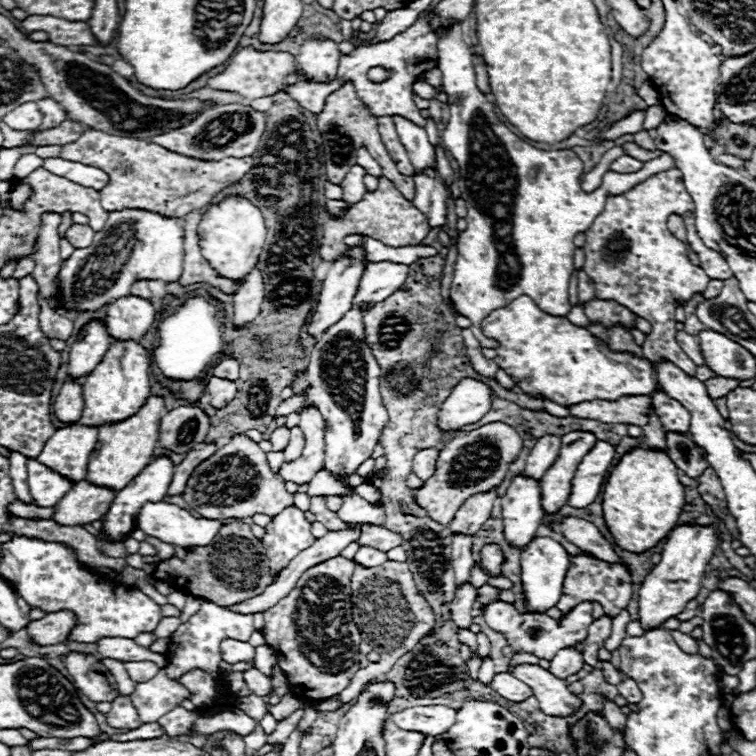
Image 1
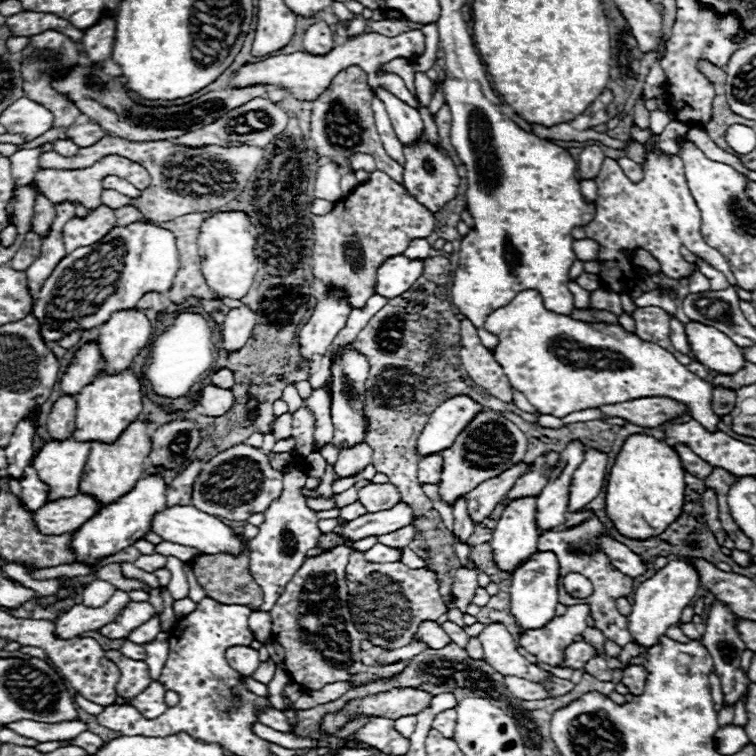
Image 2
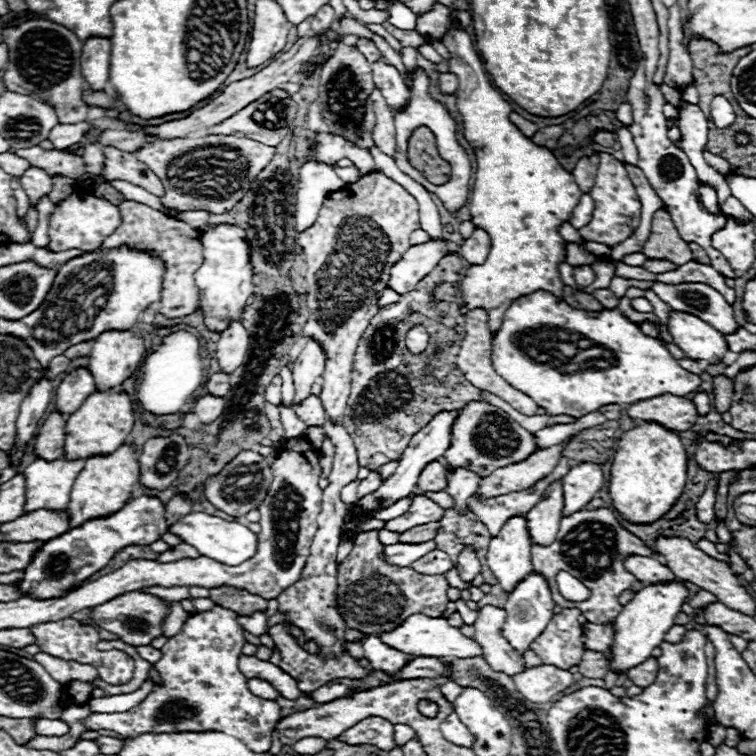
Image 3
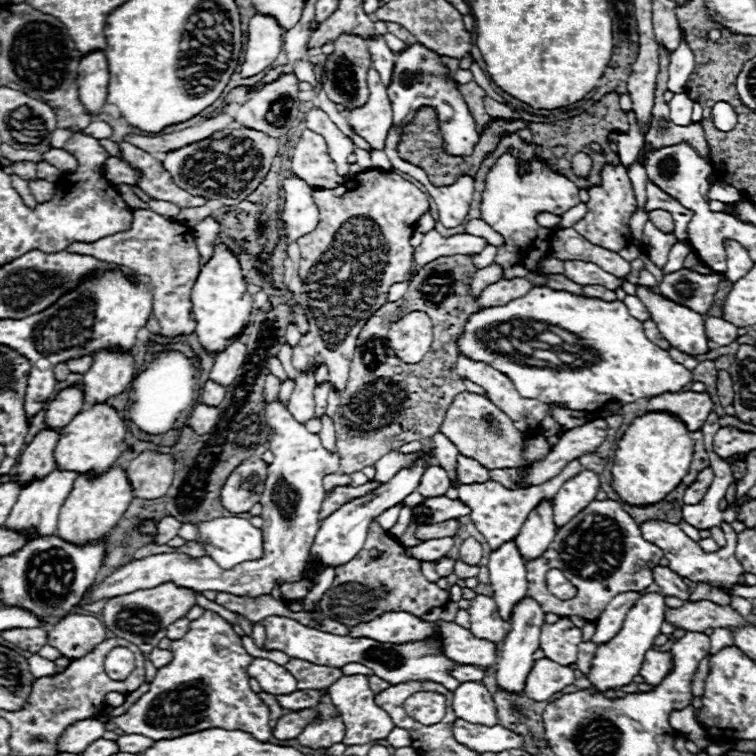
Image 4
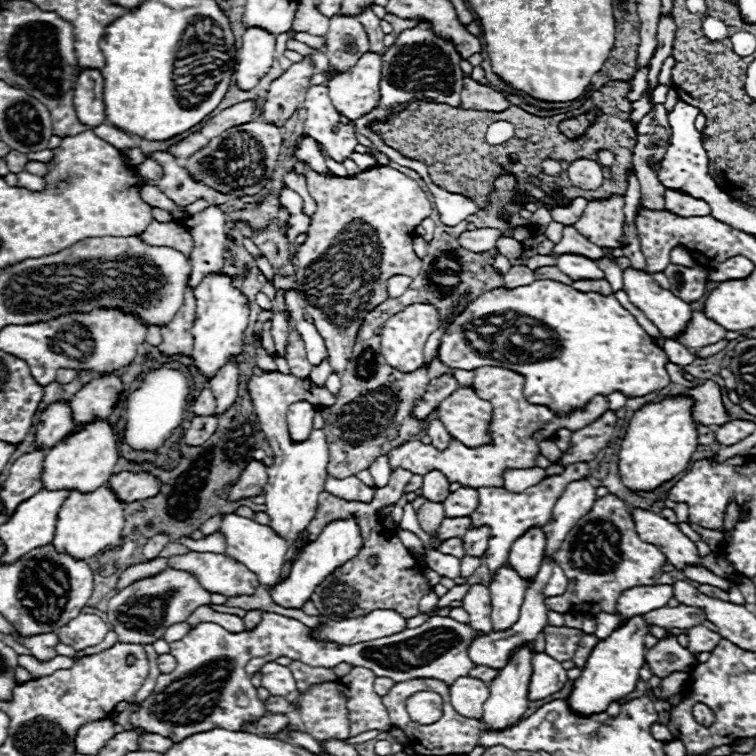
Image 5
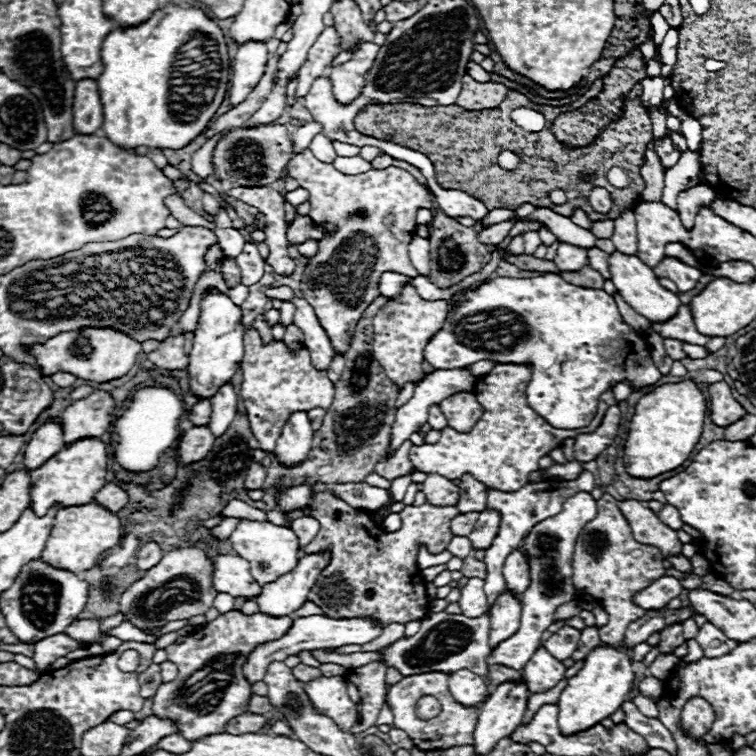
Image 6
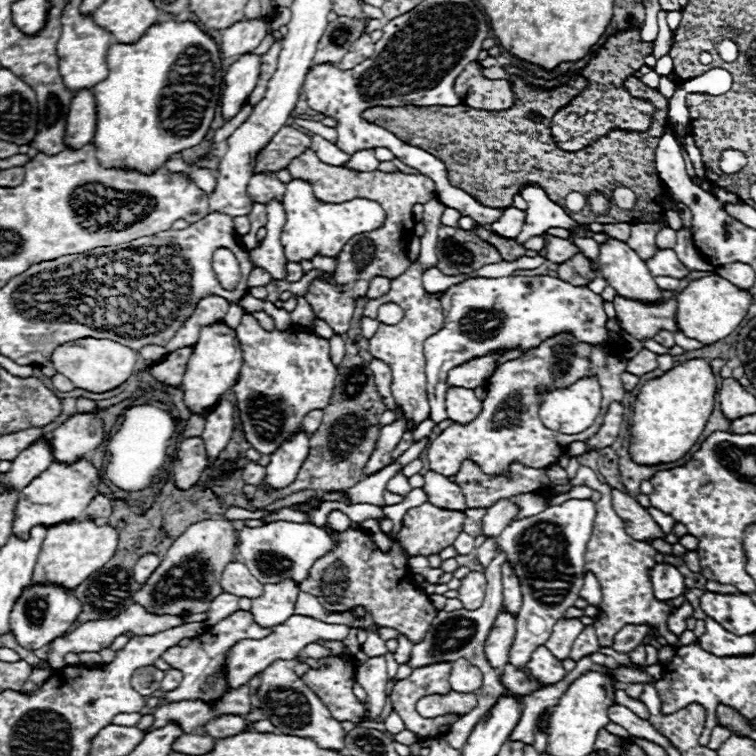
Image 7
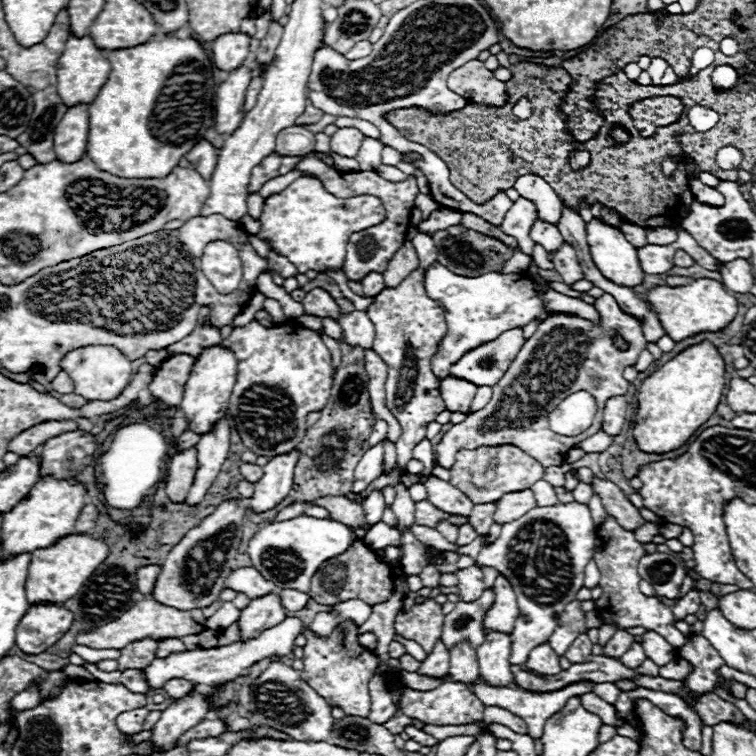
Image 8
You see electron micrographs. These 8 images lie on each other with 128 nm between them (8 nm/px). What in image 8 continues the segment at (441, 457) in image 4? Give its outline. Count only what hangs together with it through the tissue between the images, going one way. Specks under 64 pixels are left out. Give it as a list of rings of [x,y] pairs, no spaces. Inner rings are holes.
[[[436,262],[432,264],[432,268],[428,268],[424,286],[428,296],[432,296],[432,300],[436,300],[446,312],[448,332],[440,340],[438,354],[432,358],[432,372],[440,382],[450,376],[450,366],[456,364],[456,360],[460,360],[464,352],[470,352],[472,348],[486,344],[490,340],[496,340],[496,336],[510,328],[524,328],[532,320],[544,322],[546,318],[558,314],[544,310],[544,286],[532,282],[524,274],[488,272],[470,278],[458,276]],[[580,390],[566,396],[550,414],[548,424],[556,434],[578,436],[584,432],[596,414],[596,400],[590,392]]]

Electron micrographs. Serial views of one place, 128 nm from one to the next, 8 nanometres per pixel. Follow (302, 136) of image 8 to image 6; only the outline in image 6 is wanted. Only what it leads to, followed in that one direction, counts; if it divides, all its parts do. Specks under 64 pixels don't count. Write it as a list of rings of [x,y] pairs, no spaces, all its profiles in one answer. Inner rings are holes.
[[[264,124],[254,128],[234,128],[226,132],[212,156],[214,174],[218,180],[236,182],[238,186],[268,186],[276,182],[292,158],[292,142],[288,138],[288,130],[284,124]]]

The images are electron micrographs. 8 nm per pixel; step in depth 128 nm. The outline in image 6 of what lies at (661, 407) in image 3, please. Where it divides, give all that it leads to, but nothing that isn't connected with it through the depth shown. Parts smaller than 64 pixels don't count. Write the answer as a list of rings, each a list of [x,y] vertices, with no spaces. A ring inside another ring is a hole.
[[[714,382],[706,388],[710,402],[710,418],[718,426],[728,426],[732,420],[740,420],[744,416],[744,408],[732,398],[730,386],[726,382]]]

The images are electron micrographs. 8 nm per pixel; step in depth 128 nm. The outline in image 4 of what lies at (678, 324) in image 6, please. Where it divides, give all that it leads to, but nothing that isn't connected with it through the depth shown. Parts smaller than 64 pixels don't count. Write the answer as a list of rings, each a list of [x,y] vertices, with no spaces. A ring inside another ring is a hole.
[[[710,316],[706,318],[706,336],[718,344],[718,346],[728,346],[732,344],[740,334],[738,334],[738,328],[722,318],[716,318],[716,316]]]

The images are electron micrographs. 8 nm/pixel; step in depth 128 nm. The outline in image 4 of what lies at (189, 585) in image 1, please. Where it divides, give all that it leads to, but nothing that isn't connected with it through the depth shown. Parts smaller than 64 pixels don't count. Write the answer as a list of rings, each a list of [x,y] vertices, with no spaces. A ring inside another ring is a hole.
[[[218,592],[214,602],[224,606],[230,612],[236,612],[236,614],[244,616],[250,622],[260,622],[260,620],[264,620],[268,616],[290,616],[294,620],[300,620],[302,624],[310,624],[310,626],[318,628],[310,620],[310,616],[306,612],[290,612],[286,602],[274,600],[270,594],[268,596],[260,596],[260,598],[250,598],[250,596],[232,596],[232,594]]]

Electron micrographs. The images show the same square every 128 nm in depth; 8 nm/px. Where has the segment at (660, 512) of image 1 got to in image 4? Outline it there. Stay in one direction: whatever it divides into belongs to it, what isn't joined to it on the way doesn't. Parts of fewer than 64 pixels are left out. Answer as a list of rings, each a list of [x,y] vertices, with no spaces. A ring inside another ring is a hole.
[[[648,412],[638,416],[618,442],[612,466],[612,488],[630,506],[652,506],[662,502],[688,474],[694,452],[694,440],[686,426],[670,416]]]

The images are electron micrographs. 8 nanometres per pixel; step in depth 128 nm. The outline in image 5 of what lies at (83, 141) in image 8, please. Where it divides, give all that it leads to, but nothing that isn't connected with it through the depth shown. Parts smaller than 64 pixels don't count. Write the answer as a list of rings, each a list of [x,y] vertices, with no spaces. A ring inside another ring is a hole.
[[[86,68],[76,80],[76,114],[90,128],[104,122],[104,76],[96,68]]]

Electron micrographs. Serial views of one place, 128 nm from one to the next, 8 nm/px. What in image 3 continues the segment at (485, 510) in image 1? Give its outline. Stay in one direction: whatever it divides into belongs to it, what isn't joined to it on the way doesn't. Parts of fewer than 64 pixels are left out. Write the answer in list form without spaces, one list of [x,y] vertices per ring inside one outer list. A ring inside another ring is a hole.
[[[560,444],[546,448],[546,450],[536,450],[526,460],[504,466],[504,468],[492,472],[492,476],[486,476],[484,480],[480,480],[476,494],[480,498],[488,500],[488,498],[496,498],[496,496],[502,496],[508,492],[530,488],[540,478],[548,476],[548,472],[552,472],[552,468],[558,464],[560,456],[562,456]]]

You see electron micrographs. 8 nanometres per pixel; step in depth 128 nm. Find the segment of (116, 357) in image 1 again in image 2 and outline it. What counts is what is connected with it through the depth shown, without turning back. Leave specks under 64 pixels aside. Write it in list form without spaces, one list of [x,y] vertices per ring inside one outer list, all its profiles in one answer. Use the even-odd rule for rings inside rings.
[[[126,368],[118,374],[104,374],[100,372],[96,380],[88,386],[84,386],[76,394],[78,402],[78,414],[76,414],[76,428],[74,438],[76,440],[100,440],[100,442],[112,442],[124,432],[124,428],[136,420],[142,414],[142,380],[134,374],[132,368]]]

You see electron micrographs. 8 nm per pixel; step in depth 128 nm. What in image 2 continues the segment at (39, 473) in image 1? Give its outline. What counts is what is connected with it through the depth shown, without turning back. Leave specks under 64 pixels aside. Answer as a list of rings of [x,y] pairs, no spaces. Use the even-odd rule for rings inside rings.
[[[28,466],[24,470],[24,480],[20,482],[22,484],[22,502],[30,508],[30,510],[38,510],[42,506],[48,504],[48,496],[50,496],[50,486],[44,484],[40,478],[38,478],[38,472]]]

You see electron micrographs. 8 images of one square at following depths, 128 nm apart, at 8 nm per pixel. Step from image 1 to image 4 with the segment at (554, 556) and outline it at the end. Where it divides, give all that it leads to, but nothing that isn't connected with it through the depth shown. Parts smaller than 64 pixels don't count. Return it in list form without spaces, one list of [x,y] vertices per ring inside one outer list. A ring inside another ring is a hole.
[[[522,598],[514,608],[512,608],[512,614],[508,618],[508,634],[502,642],[502,648],[500,648],[500,656],[498,656],[498,672],[496,672],[496,680],[498,680],[498,686],[510,690],[510,692],[522,692],[524,688],[524,680],[534,664],[534,658],[532,654],[538,650],[538,638],[540,638],[540,628],[544,626],[544,616],[546,612],[542,610],[542,606],[532,600],[532,598]]]

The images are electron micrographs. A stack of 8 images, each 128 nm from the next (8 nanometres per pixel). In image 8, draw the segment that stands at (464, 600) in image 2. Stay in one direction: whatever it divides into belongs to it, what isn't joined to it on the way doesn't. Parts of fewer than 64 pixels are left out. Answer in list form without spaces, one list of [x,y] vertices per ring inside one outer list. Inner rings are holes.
[[[524,490],[524,492],[512,492],[508,496],[502,496],[496,502],[496,512],[494,512],[494,522],[498,524],[506,524],[512,522],[520,516],[524,516],[524,512],[536,508],[536,500],[532,490]]]

